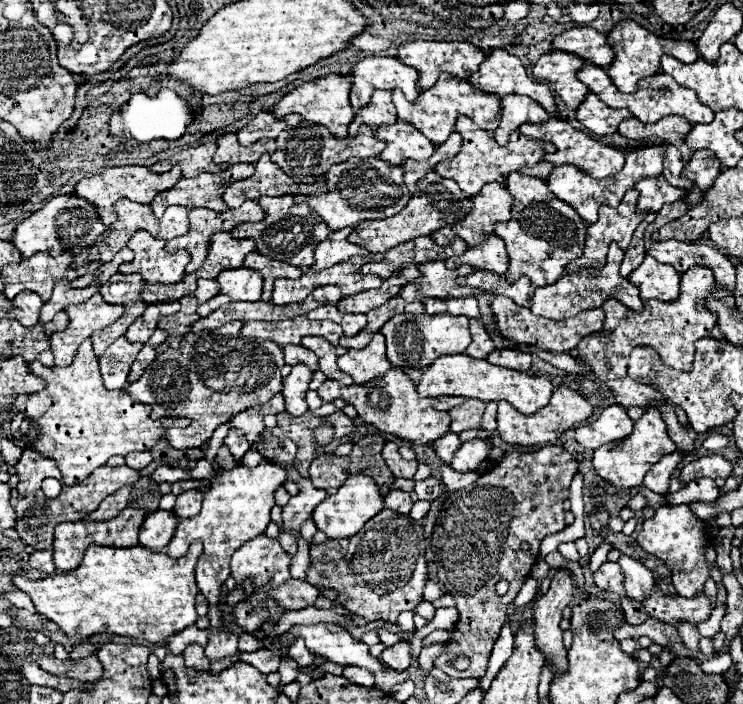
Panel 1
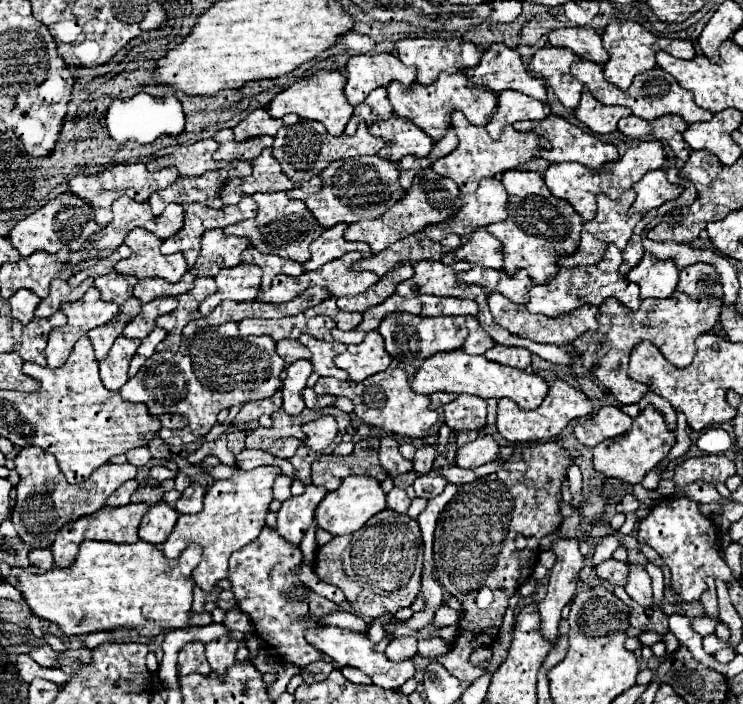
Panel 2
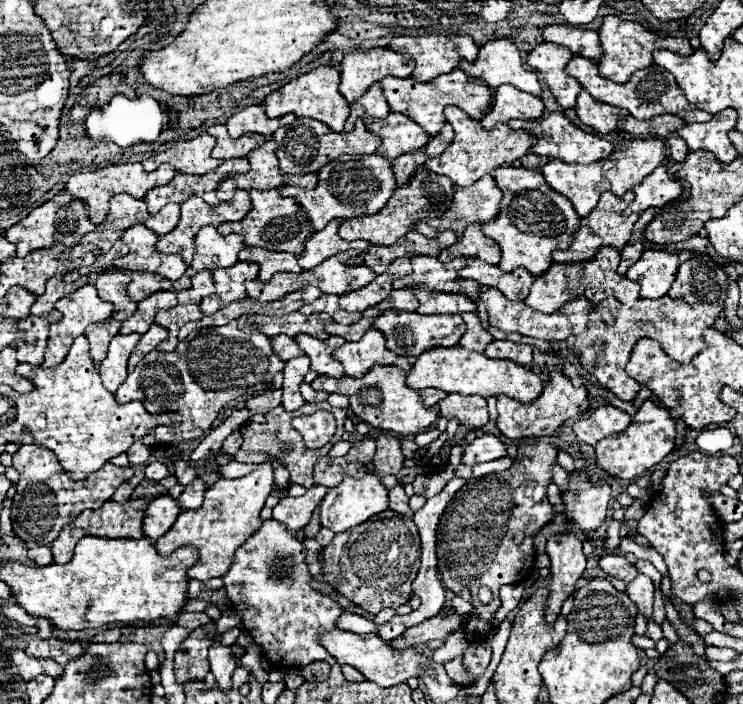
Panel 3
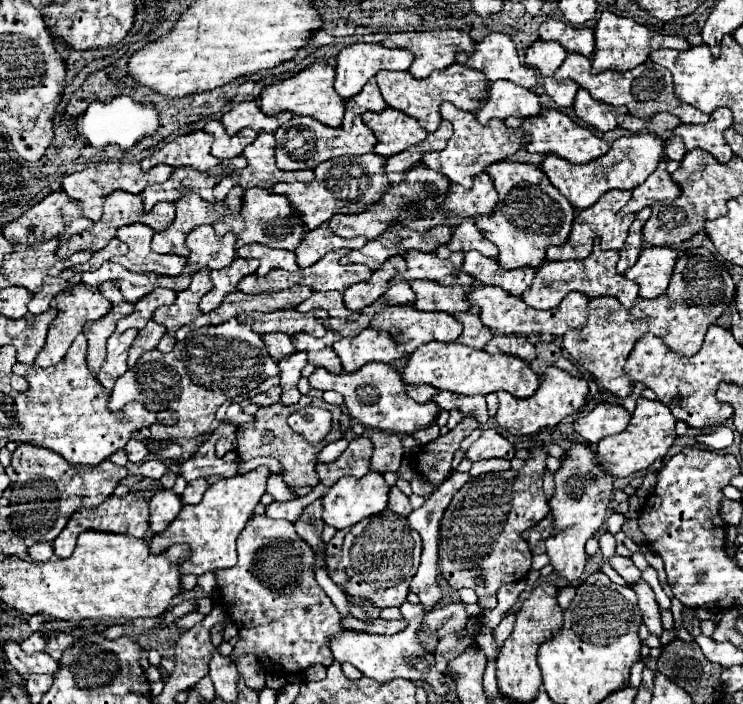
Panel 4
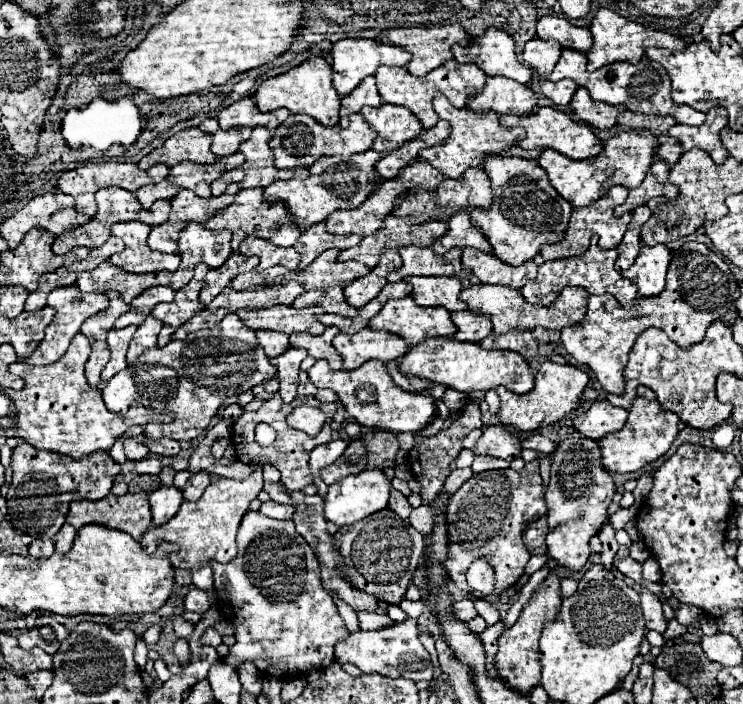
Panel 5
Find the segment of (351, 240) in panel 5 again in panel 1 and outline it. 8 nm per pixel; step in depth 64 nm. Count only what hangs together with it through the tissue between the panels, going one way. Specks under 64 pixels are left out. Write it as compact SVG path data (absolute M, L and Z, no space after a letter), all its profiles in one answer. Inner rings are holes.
M342 228L342 230L330 232L326 240L318 242L314 248L314 264L310 266L310 270L314 270L314 272L324 270L332 264L348 260L350 256L368 256L370 252L366 248L348 242L350 232L352 232L352 228Z

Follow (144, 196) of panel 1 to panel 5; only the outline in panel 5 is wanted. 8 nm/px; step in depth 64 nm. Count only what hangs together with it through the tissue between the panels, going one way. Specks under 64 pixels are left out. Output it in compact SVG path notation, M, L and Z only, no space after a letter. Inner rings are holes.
M86 162L74 170L66 170L60 174L58 178L58 190L64 194L70 194L76 200L76 212L82 212L86 216L94 216L96 214L96 202L94 202L94 194L98 188L104 186L118 186L130 192L136 192L138 188L146 186L146 184L156 184L160 182L164 176L168 176L168 166L164 164L156 164L150 168L150 172L142 172L136 164L130 162L100 162L100 164L92 164Z

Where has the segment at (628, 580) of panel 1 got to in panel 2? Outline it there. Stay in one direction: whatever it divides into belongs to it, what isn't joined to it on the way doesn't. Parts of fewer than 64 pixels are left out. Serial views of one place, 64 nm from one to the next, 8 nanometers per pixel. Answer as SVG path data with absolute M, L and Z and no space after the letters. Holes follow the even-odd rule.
M630 564L630 576L628 576L624 590L640 606L644 606L644 608L652 606L652 582L650 582L650 576L644 572L642 566Z

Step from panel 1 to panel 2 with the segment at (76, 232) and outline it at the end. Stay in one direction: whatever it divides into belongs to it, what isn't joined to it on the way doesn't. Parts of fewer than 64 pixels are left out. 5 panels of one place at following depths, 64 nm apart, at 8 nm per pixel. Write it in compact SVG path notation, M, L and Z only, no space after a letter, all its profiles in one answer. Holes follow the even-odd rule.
M64 192L64 194L58 194L56 198L52 198L46 206L38 208L36 212L32 212L24 220L20 220L14 226L14 230L10 232L8 240L18 248L20 256L30 256L32 252L38 252L38 250L58 252L62 246L68 246L70 250L80 250L80 246L86 242L86 238L98 230L100 230L100 226L94 222L92 208L84 200L74 196L72 192Z

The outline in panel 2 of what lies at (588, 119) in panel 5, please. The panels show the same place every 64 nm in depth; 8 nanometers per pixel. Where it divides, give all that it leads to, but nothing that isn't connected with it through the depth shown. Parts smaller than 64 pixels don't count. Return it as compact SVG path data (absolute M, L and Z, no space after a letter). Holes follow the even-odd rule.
M584 90L574 114L594 134L610 134L616 130L616 122L624 116L630 116L632 112L624 106L606 106L598 102L588 90Z

